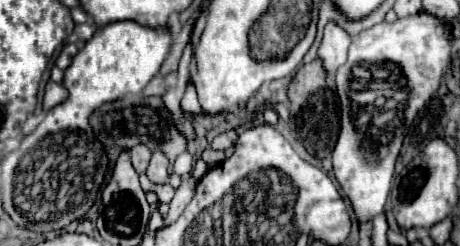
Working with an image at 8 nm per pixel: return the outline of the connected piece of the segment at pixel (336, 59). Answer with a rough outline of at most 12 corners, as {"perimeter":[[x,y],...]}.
{"perimeter":[[328,23],[318,59],[328,75],[346,61],[350,35]]}

